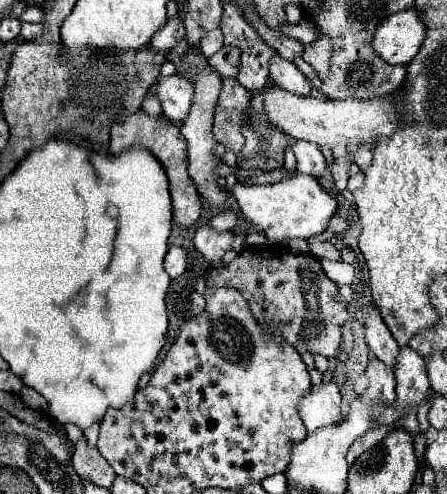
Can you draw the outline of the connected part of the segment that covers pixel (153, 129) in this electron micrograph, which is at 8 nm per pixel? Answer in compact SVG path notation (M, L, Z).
M139 109L137 113L125 117L121 123L115 123L111 127L111 145L109 151L111 153L121 153L133 145L143 145L147 147L165 167L165 173L169 177L169 187L171 187L171 201L173 201L173 221L177 225L193 225L199 215L201 215L201 197L199 191L195 189L193 179L189 177L187 171L187 141L183 139L179 125L169 121L165 115L159 117L151 117L147 115L143 109Z

